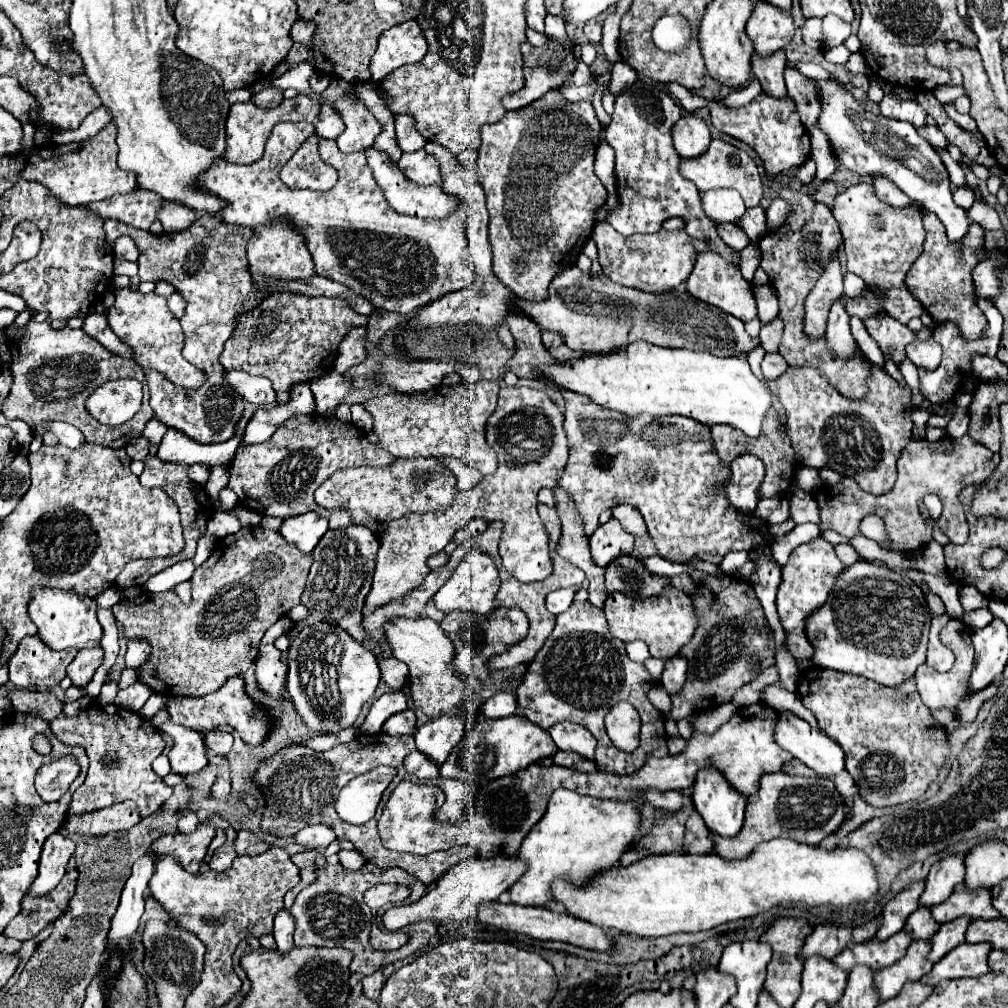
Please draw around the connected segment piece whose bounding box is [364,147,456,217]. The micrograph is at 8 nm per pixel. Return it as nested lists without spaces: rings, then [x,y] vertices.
[[[374,147],[364,149],[364,155],[368,159],[368,167],[372,169],[372,175],[376,179],[376,183],[382,187],[386,201],[390,203],[390,207],[394,207],[398,213],[406,213],[406,215],[416,215],[416,217],[446,217],[454,207],[456,201],[452,199],[452,195],[444,193],[440,189],[440,185],[428,185],[428,187],[420,187],[416,183],[412,183],[410,179],[406,179],[400,169],[390,163],[390,157],[384,151],[378,151]]]

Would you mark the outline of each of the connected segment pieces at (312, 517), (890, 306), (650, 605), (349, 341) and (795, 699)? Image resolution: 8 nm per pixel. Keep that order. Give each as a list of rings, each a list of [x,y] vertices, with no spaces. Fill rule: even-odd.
[[[304,513],[298,517],[284,519],[280,527],[280,535],[304,553],[310,553],[326,531],[328,521],[316,513]]]
[[[860,183],[842,191],[832,209],[840,233],[844,239],[848,271],[856,273],[870,285],[882,287],[886,295],[884,309],[890,317],[898,319],[900,323],[908,323],[914,317],[922,315],[922,305],[912,297],[912,293],[904,285],[904,277],[910,265],[920,257],[922,243],[924,243],[924,227],[922,227],[922,213],[914,207],[894,209],[880,199],[876,199],[876,191],[868,183]]]
[[[666,589],[666,591],[662,591],[660,597],[646,599],[642,603],[632,601],[632,599],[624,597],[622,593],[612,593],[606,599],[604,613],[608,619],[610,633],[616,639],[620,639],[624,643],[640,639],[648,645],[652,657],[658,657],[658,659],[674,657],[680,651],[680,647],[692,639],[692,635],[698,627],[698,617],[696,617],[692,599],[678,589]]]
[[[368,327],[357,328],[357,331],[350,331],[344,341],[338,347],[338,357],[336,357],[336,369],[338,371],[348,371],[352,365],[360,363],[366,357],[366,339]]]
[[[778,683],[774,685],[768,685],[764,691],[762,691],[762,703],[766,703],[768,707],[776,709],[776,711],[792,711],[796,713],[798,717],[802,717],[804,721],[808,721],[812,727],[816,727],[816,719],[814,715],[800,703],[800,697],[796,693],[790,693],[786,691],[784,687],[780,687]]]

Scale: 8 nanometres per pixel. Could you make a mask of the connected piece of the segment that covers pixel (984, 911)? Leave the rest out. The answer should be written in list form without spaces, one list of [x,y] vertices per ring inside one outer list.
[[[956,889],[944,903],[932,907],[932,917],[936,923],[948,923],[956,917],[968,915],[972,919],[996,919],[1000,913],[990,903],[990,891],[982,889],[970,893],[966,889]]]

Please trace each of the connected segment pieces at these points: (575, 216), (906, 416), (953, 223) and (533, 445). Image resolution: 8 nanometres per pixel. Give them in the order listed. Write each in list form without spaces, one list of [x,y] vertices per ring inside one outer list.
[[[560,89],[548,91],[544,97],[540,97],[536,103],[516,111],[516,113],[506,113],[498,123],[494,125],[484,125],[482,127],[482,145],[480,145],[480,155],[476,161],[476,175],[480,185],[484,187],[486,201],[488,201],[488,213],[490,213],[490,245],[492,245],[492,271],[494,275],[520,299],[526,301],[540,301],[548,297],[548,285],[554,279],[556,273],[560,273],[566,267],[572,267],[576,263],[578,253],[582,251],[582,245],[588,241],[592,235],[592,229],[596,225],[596,211],[606,203],[606,189],[602,181],[594,173],[594,159],[596,159],[596,149],[598,149],[598,135],[602,133],[602,125],[596,119],[596,113],[592,109],[590,101],[580,101],[580,103],[570,103],[560,95]]]
[[[790,367],[784,375],[780,375],[780,379],[774,381],[774,387],[776,387],[776,395],[778,395],[780,403],[782,403],[782,407],[786,409],[788,435],[790,435],[792,447],[794,447],[794,451],[796,451],[796,461],[798,461],[800,465],[808,465],[808,467],[816,467],[816,469],[828,467],[828,469],[844,475],[844,477],[854,479],[866,493],[872,493],[872,495],[884,495],[884,493],[888,493],[888,491],[894,487],[894,483],[896,483],[896,461],[898,461],[900,453],[904,451],[904,447],[912,441],[912,421],[910,421],[910,413],[914,411],[914,405],[912,405],[912,401],[910,401],[910,393],[908,393],[906,389],[902,389],[896,379],[892,379],[892,377],[890,377],[888,373],[884,373],[882,369],[872,367],[872,375],[868,377],[868,387],[870,387],[870,391],[868,391],[868,395],[866,395],[862,401],[850,401],[850,399],[838,395],[838,391],[836,391],[834,387],[830,387],[830,383],[826,381],[826,377],[824,377],[820,371],[814,371],[812,367],[800,367],[800,369],[792,369],[792,367]]]
[[[828,77],[828,79],[812,79],[816,83],[816,93],[818,93],[818,101],[820,101],[820,117],[818,117],[818,127],[820,131],[828,137],[830,141],[830,149],[838,161],[838,167],[850,169],[858,175],[870,175],[870,177],[886,177],[890,181],[894,181],[910,199],[920,201],[924,209],[936,213],[940,217],[940,221],[946,227],[946,235],[950,241],[958,241],[962,239],[968,229],[974,225],[974,221],[968,217],[968,211],[958,207],[952,201],[952,191],[950,191],[950,179],[948,179],[948,171],[942,165],[938,153],[934,151],[934,147],[918,135],[918,131],[906,123],[906,121],[896,121],[896,119],[888,119],[884,115],[874,115],[870,111],[866,111],[858,99],[854,99],[854,95],[844,87],[844,83],[840,79]]]
[[[502,387],[500,389],[500,411],[494,411],[488,419],[486,425],[486,441],[488,445],[498,453],[498,469],[494,475],[486,475],[476,487],[470,491],[460,491],[458,501],[444,513],[410,513],[406,517],[400,517],[392,521],[384,535],[382,543],[378,549],[376,557],[376,569],[372,577],[372,589],[366,599],[366,611],[374,611],[376,607],[388,605],[390,601],[396,601],[404,597],[406,593],[414,591],[420,587],[422,579],[430,573],[426,561],[430,555],[442,551],[454,537],[454,533],[460,527],[466,527],[466,523],[474,517],[482,517],[486,521],[500,519],[504,523],[502,531],[502,541],[500,541],[500,557],[510,575],[514,575],[522,583],[532,583],[532,581],[542,581],[552,573],[552,559],[548,553],[548,533],[544,531],[544,525],[538,517],[536,511],[536,495],[542,487],[556,487],[558,483],[558,473],[566,467],[568,461],[568,439],[564,433],[564,415],[562,411],[554,405],[554,401],[546,395],[542,389],[532,389],[532,387]]]

